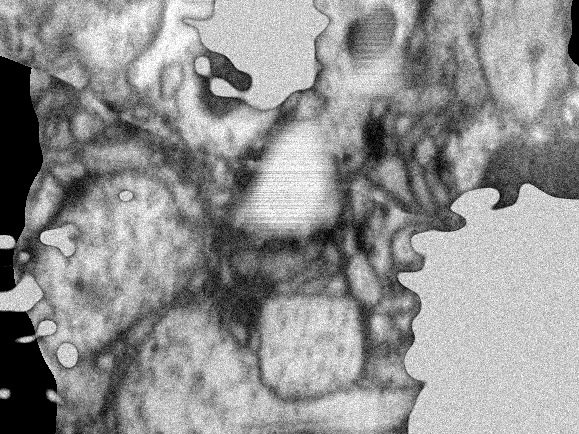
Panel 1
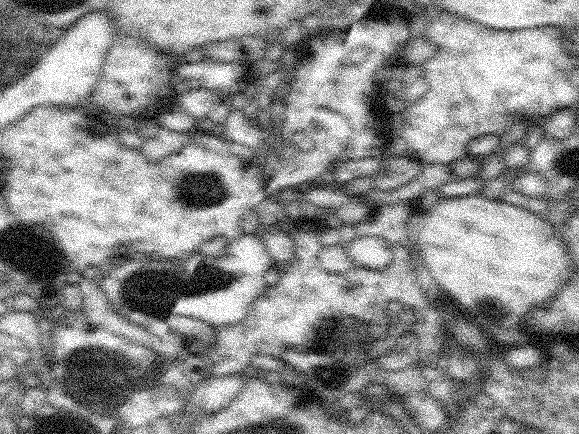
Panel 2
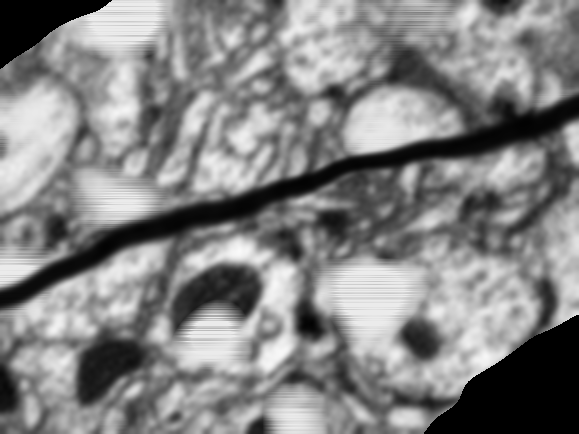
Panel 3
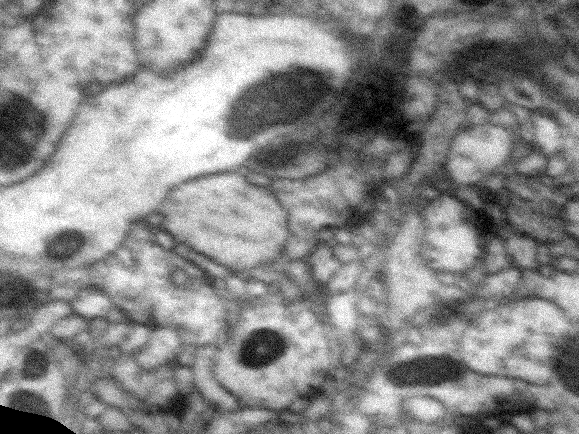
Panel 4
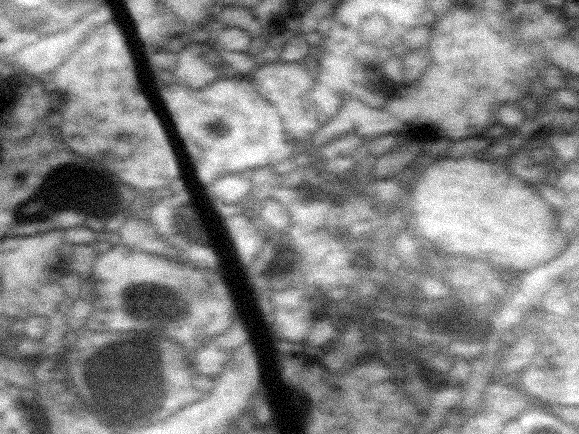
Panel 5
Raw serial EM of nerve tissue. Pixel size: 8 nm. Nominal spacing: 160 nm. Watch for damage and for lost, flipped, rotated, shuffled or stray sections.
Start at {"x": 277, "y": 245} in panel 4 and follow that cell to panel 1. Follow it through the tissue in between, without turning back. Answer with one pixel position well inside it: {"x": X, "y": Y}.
{"x": 311, "y": 345}

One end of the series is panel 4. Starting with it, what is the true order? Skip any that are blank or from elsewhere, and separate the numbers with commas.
4, 1, 3, 5, 2

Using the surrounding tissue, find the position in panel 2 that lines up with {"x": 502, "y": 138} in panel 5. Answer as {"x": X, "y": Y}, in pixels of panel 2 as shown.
{"x": 484, "y": 166}

